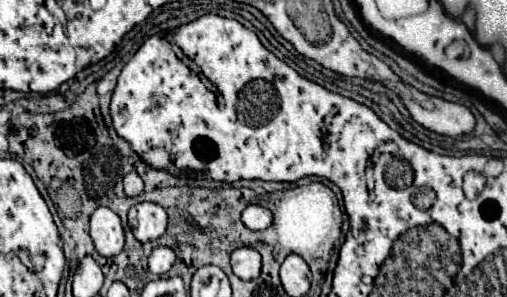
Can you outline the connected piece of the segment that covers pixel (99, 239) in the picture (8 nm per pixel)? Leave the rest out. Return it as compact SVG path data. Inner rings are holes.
M98 207L90 215L90 237L96 245L96 251L104 257L114 257L124 249L122 221L108 207Z

